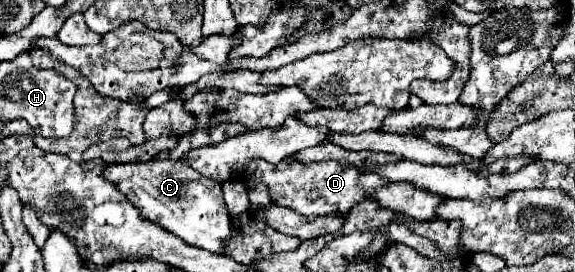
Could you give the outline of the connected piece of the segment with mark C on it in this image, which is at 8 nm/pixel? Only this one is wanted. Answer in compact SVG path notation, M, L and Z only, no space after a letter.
M179 159L111 163L105 165L103 177L115 183L121 193L125 193L125 197L139 209L139 215L143 219L149 219L159 227L171 231L187 245L213 253L225 251L227 239L231 237L231 221L219 181L199 175L199 171L187 167L187 163Z

